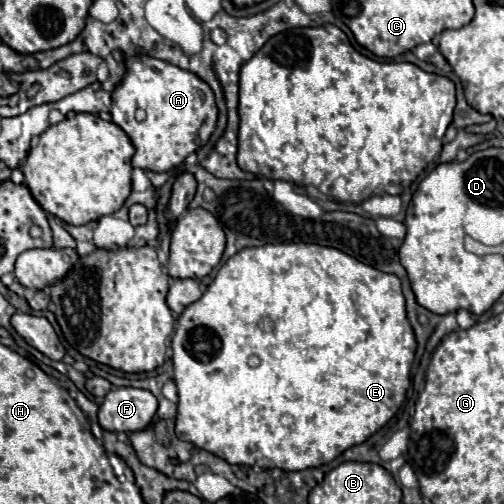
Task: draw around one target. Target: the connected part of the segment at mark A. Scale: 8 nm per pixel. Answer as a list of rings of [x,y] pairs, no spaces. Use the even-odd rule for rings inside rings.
[[[134,55],[134,57],[126,59],[126,75],[112,91],[110,113],[112,113],[112,121],[126,131],[126,135],[130,137],[130,141],[136,147],[136,153],[132,157],[132,165],[146,169],[146,171],[158,171],[158,173],[182,165],[188,153],[194,153],[200,145],[204,145],[208,141],[208,137],[212,135],[212,131],[216,127],[216,117],[218,117],[214,93],[208,87],[208,83],[204,83],[192,71],[180,69],[176,65],[170,65],[170,63],[156,59],[156,57],[150,57],[150,55]],[[138,109],[146,111],[144,121],[136,121],[134,113]]]

